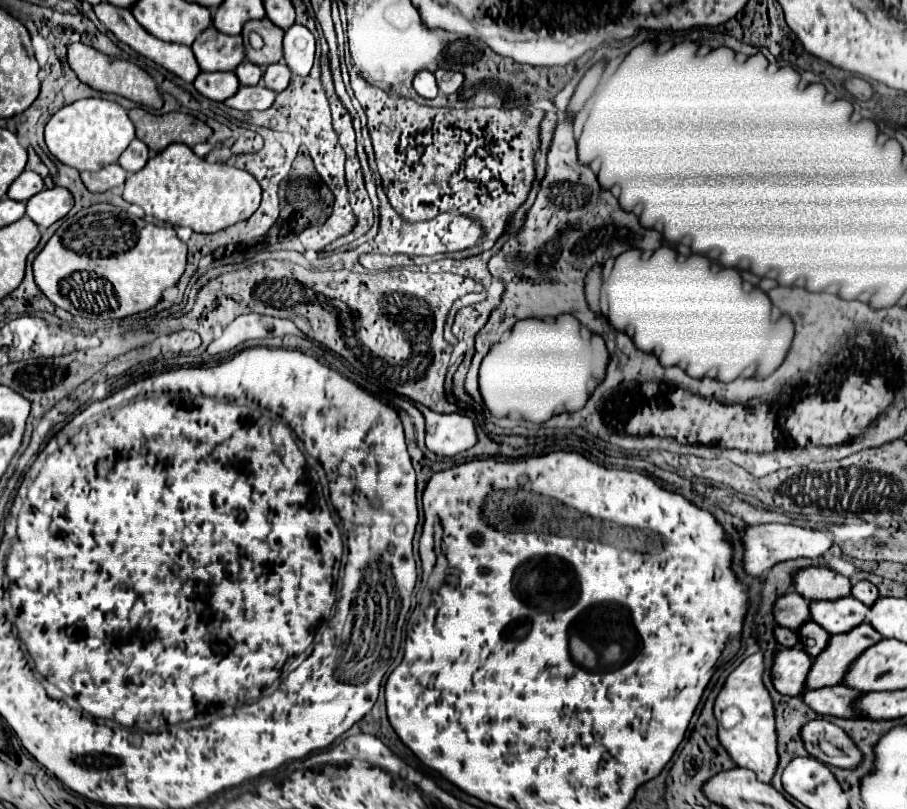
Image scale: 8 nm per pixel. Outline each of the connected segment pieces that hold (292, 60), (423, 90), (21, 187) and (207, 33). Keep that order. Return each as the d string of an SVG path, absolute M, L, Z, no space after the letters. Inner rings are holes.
M294 24L286 30L284 60L292 74L308 76L314 62L314 36L306 26Z
M428 70L418 72L418 74L416 74L416 80L414 80L414 90L416 90L422 98L436 98L438 86L436 86L434 74L428 72Z
M22 172L8 188L8 198L12 200L20 200L20 202L26 202L28 198L32 198L34 194L38 194L40 190L44 188L44 182L42 178L36 174L36 172Z
M208 26L192 44L198 66L204 72L234 70L244 60L242 36L228 36Z

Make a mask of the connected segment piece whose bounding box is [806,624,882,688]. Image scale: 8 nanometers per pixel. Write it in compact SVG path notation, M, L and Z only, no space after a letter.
M858 624L844 634L830 634L826 648L812 660L812 666L806 674L806 688L840 684L844 668L848 668L848 664L860 652L864 652L864 648L876 644L878 640L882 640L882 636L868 624Z

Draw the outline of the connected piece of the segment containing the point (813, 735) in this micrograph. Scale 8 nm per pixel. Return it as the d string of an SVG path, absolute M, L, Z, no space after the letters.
M824 718L810 720L808 724L804 724L800 730L800 738L806 752L824 764L832 764L838 768L854 768L862 758L850 736Z

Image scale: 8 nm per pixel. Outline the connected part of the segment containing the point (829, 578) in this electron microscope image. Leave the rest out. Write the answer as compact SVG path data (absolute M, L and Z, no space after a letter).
M806 566L794 572L792 590L804 596L806 600L836 600L848 596L852 582L822 566Z

